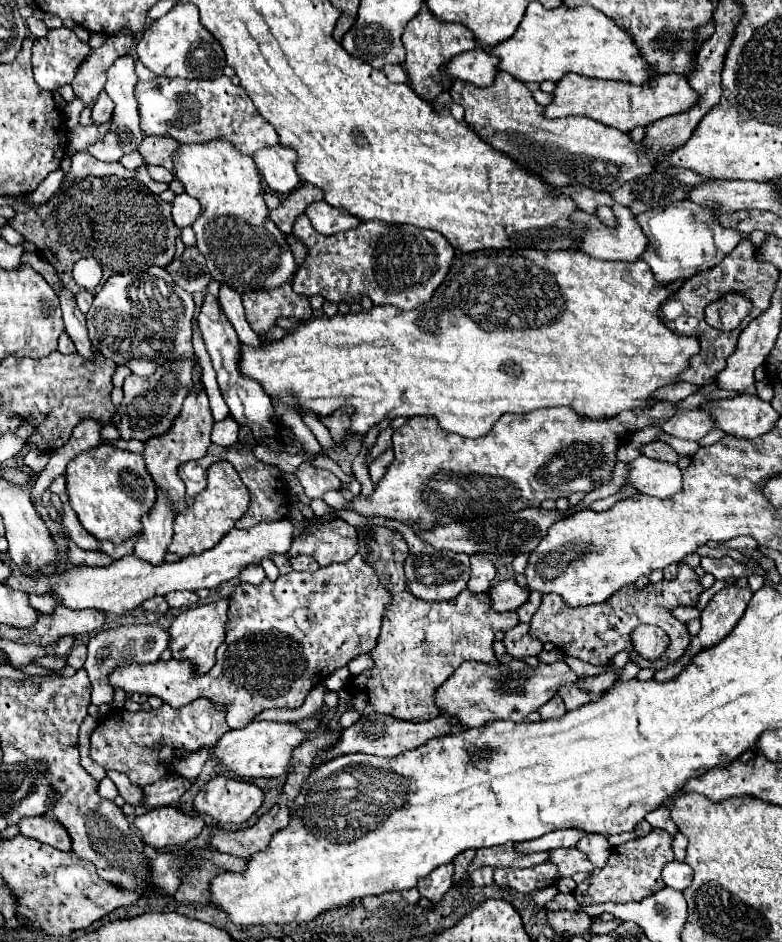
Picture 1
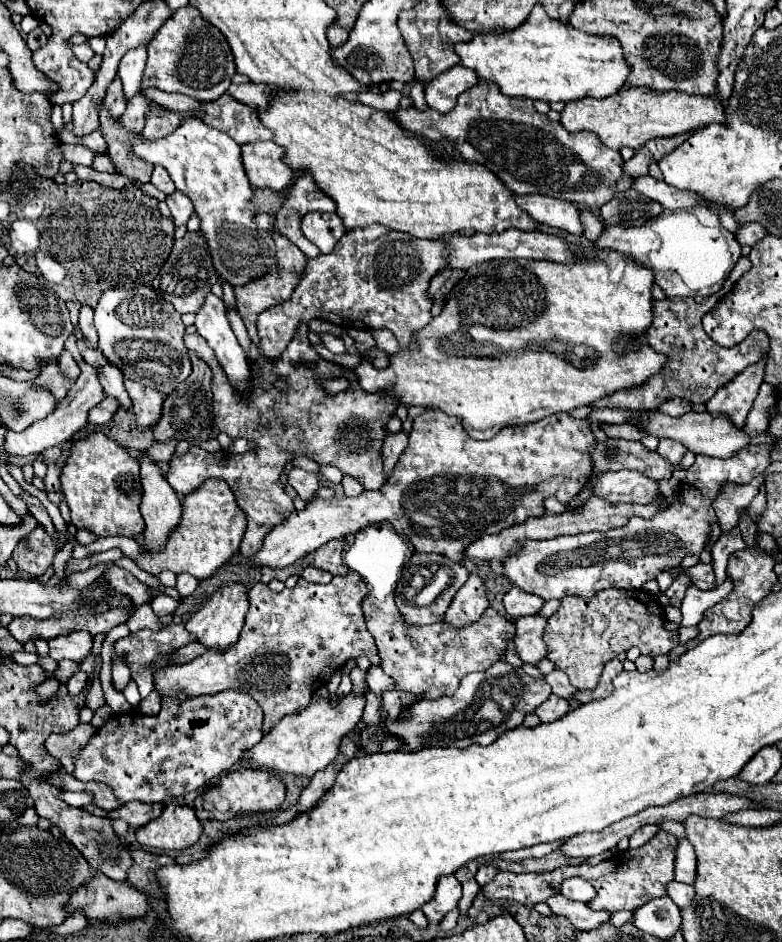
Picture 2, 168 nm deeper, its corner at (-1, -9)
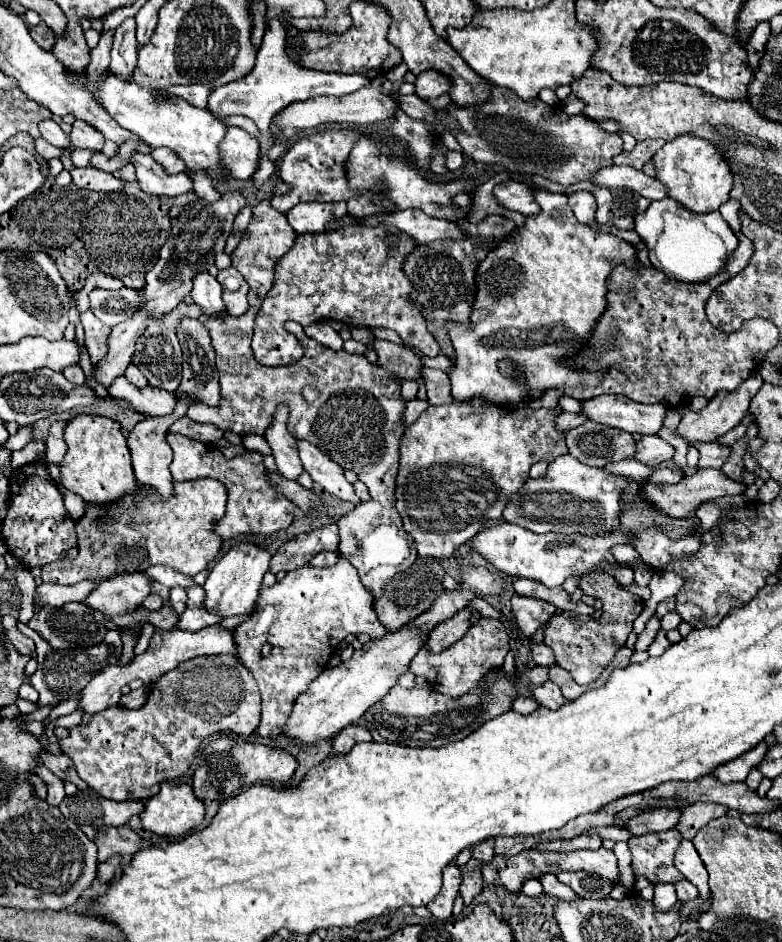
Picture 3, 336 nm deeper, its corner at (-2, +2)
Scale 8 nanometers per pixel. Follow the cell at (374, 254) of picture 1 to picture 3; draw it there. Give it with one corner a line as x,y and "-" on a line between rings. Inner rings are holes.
350,224
348,228
338,228
332,232
298,236
290,252
280,258
276,266
276,282
266,294
262,308
256,316
256,326
252,336
252,350
256,360
264,366
292,364
300,360
302,348
288,346
290,332
284,328
288,320
294,320
302,326
308,326
318,320
338,320
350,328
390,328
404,342
420,348
426,356
430,358
438,356
440,346
426,328
426,320
422,316
420,304
410,298
412,284
402,270
404,256
408,256
412,248
416,248
416,240
412,240
412,236
386,224
378,224
376,228
368,228
366,224

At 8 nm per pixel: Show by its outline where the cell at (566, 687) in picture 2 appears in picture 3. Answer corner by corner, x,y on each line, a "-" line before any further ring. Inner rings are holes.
538,644
538,646
532,646
532,658
538,666
544,666
544,668
550,668
556,664
556,658
554,658
554,652
552,648
548,648
546,644

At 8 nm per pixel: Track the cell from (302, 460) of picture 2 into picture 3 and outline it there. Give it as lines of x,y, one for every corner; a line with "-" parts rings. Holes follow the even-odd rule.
296,440
296,442
298,442
298,454
304,464
304,470
312,476
312,480
320,484
326,492
358,506
360,498
354,494
352,484
346,482
344,470
336,462
332,462
328,456
324,456
324,452
320,452
310,442
306,440

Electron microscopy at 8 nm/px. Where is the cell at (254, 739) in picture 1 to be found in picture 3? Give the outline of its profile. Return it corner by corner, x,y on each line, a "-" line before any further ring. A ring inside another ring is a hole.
464,566
462,582
458,584
456,592
444,592
442,596
436,598
430,610
408,622
396,632
386,634
380,640
370,640
366,642
360,650
354,652
354,656
348,662
340,662
336,668
326,668
310,686
308,692
302,692
296,698
296,704
292,708
290,718
286,720
282,734
286,734
290,740
308,744
308,746
318,746
320,742
326,742
334,738
342,728
356,724
362,714
392,686
398,684
398,676
402,676
410,664
410,660
416,656
420,646
424,644
428,632
444,622
446,618
452,618
456,612
460,612
466,604
470,604
472,598
476,596
486,596
486,594
500,594
504,590
504,580
500,576
494,576
486,568
472,568

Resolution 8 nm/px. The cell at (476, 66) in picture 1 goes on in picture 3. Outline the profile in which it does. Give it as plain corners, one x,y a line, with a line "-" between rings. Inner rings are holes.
428,70
418,74
416,80
418,98
438,98
442,94
448,94
448,88
452,88
452,84
448,84
448,76
444,76
444,72

